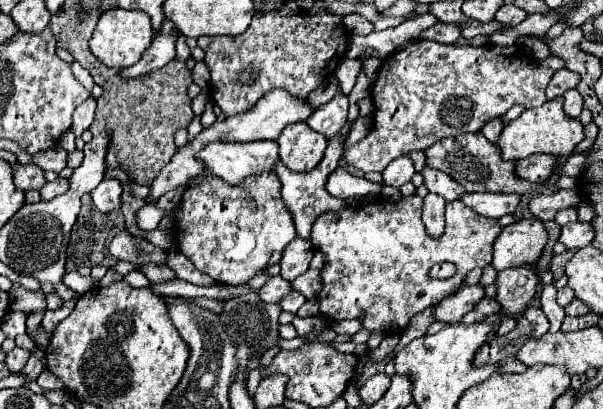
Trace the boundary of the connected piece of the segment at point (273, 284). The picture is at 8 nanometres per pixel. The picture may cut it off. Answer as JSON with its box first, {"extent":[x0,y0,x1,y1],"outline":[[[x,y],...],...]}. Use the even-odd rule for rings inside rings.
{"extent":[260,276,292,304],"outline":[[[274,276],[270,278],[262,288],[260,288],[260,298],[264,302],[274,302],[278,304],[284,296],[288,296],[292,292],[292,282],[286,282],[282,276]]]}

